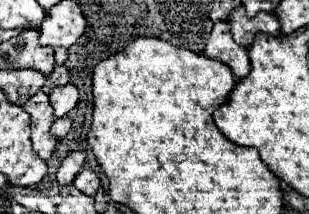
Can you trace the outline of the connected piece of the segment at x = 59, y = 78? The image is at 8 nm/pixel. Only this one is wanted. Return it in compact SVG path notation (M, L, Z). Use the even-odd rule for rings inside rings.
M57 65L51 75L47 77L45 85L43 85L43 91L49 95L53 91L53 87L59 87L59 85L65 85L69 81L69 71L63 67L63 65Z

